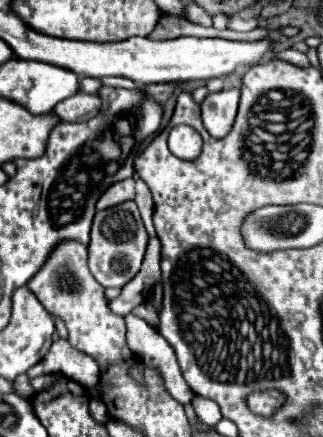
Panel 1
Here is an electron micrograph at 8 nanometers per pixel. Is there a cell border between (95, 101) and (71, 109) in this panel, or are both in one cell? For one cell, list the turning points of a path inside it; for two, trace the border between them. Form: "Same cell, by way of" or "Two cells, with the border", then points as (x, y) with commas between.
Same cell, by way of (82, 107)

